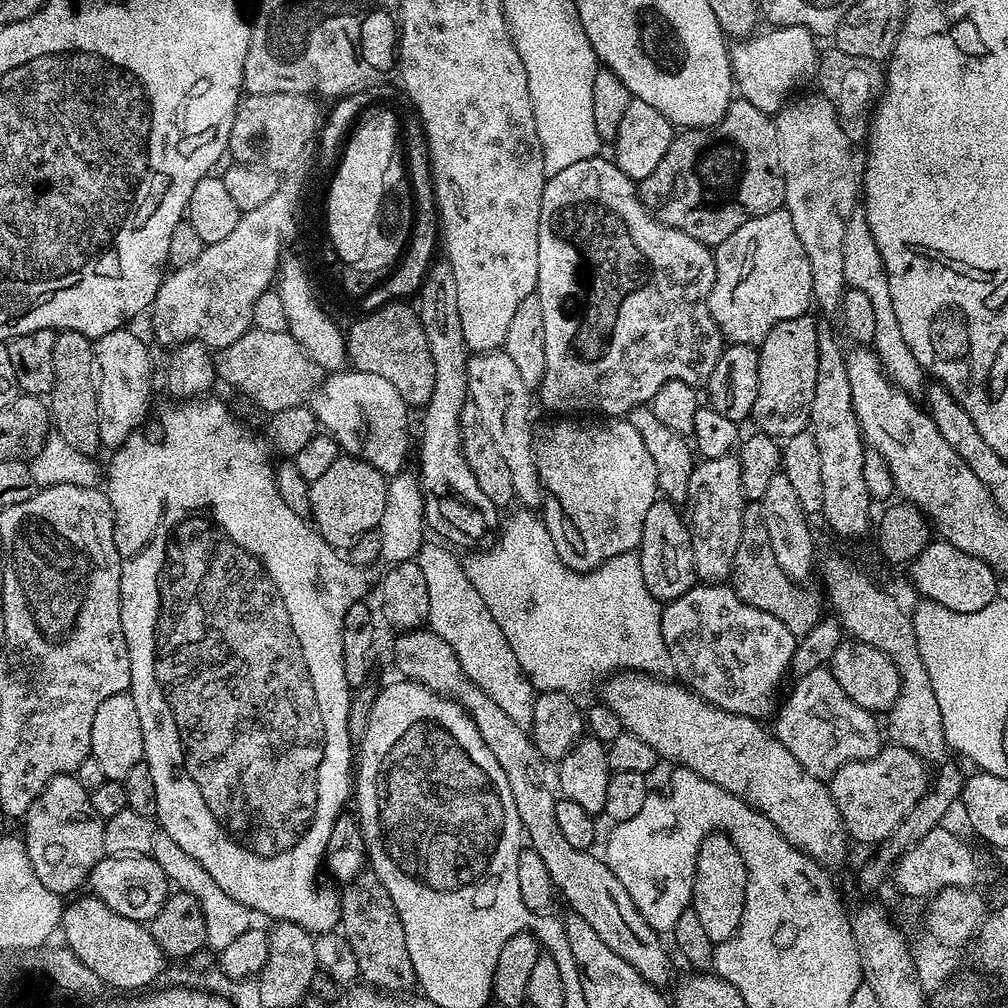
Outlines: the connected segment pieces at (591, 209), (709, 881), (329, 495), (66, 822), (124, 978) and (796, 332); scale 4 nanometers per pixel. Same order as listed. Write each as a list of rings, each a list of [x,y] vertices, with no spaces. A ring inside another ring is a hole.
[[[597,154],[558,174],[548,176],[542,190],[542,210],[538,218],[538,282],[535,295],[542,302],[542,319],[546,325],[546,374],[538,389],[540,400],[552,414],[599,414],[604,418],[624,418],[635,408],[651,405],[652,399],[666,382],[681,380],[693,386],[707,385],[718,358],[722,358],[726,341],[720,327],[710,314],[708,299],[714,286],[716,257],[709,245],[690,238],[677,228],[671,228],[657,220],[640,199],[637,181],[628,175],[611,159],[603,160]]]
[[[712,830],[700,844],[696,852],[696,877],[692,880],[692,900],[690,906],[702,921],[702,927],[712,944],[729,940],[742,922],[742,912],[746,906],[746,886],[748,871],[742,854],[734,846],[731,838],[719,830]]]
[[[340,454],[332,466],[327,467],[318,478],[309,483],[311,523],[329,546],[337,550],[347,550],[362,534],[377,531],[382,512],[386,507],[387,486],[386,476],[374,466],[358,457]]]
[[[75,774],[66,776],[55,776],[46,782],[42,794],[34,798],[30,810],[22,817],[24,832],[22,839],[26,846],[26,854],[30,858],[30,866],[34,866],[34,874],[42,878],[42,886],[46,890],[56,892],[61,898],[67,897],[67,892],[76,894],[85,887],[88,876],[94,870],[94,866],[99,860],[103,860],[104,847],[102,846],[102,834],[104,833],[103,818],[94,810],[92,805],[92,793],[87,792],[78,782]]]
[[[84,895],[75,897],[74,902],[69,901],[65,905],[59,927],[65,947],[107,987],[110,985],[120,990],[134,990],[133,992],[151,987],[150,984],[165,973],[168,963],[168,958],[155,942],[151,929],[139,920],[126,918],[125,915],[110,910],[96,896]]]
[[[805,314],[778,322],[758,346],[758,398],[754,398],[751,419],[768,436],[787,438],[809,431],[818,371],[817,321],[810,317]]]

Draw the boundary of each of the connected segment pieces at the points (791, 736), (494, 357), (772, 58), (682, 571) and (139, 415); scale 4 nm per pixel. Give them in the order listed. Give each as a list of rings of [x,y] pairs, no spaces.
[[[827,667],[810,670],[810,674],[799,677],[795,683],[788,701],[785,704],[783,701],[775,713],[774,735],[811,776],[831,778],[851,760],[874,758],[880,752],[882,741],[877,717],[849,698],[846,690],[838,686],[832,671]]]
[[[502,350],[477,352],[468,357],[468,395],[471,407],[476,407],[480,424],[492,439],[495,455],[506,462],[510,478],[514,482],[514,494],[525,509],[536,510],[542,504],[542,485],[538,474],[536,452],[532,449],[532,400],[530,389],[522,382],[513,359]]]
[[[781,25],[768,31],[735,41],[729,47],[729,56],[739,95],[763,112],[774,114],[784,106],[794,88],[815,75],[820,50],[808,28]]]
[[[657,498],[650,506],[650,510],[646,510],[646,522],[642,522],[642,538],[638,555],[646,588],[658,601],[673,600],[697,583],[688,521],[682,515],[681,509],[670,500]]]
[[[125,326],[94,341],[94,371],[98,377],[96,386],[96,393],[98,394],[98,434],[100,435],[101,445],[103,445],[105,449],[108,448],[108,450],[121,448],[130,438],[130,434],[141,427],[140,423],[143,422],[144,415],[148,412],[148,403],[151,402],[152,395],[154,395],[154,389],[152,387],[152,367],[150,366],[150,354],[148,353],[149,345],[147,343],[143,344],[130,329],[131,327]]]

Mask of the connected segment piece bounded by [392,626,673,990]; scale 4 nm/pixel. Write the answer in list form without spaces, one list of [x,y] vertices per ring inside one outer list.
[[[421,626],[401,631],[397,636],[400,637],[392,644],[392,656],[396,659],[399,675],[426,686],[440,696],[455,700],[463,706],[474,726],[478,726],[482,742],[490,746],[490,754],[498,758],[498,766],[502,766],[502,774],[506,774],[506,782],[510,782],[510,794],[514,794],[514,806],[518,806],[523,835],[527,843],[528,840],[532,843],[529,844],[531,851],[536,852],[542,862],[546,862],[546,870],[556,885],[557,893],[561,897],[564,895],[565,902],[572,907],[569,909],[575,915],[586,918],[586,922],[590,922],[590,927],[598,933],[598,938],[602,938],[602,942],[606,942],[606,946],[610,946],[618,958],[630,962],[630,966],[634,966],[634,970],[646,978],[646,982],[661,990],[667,989],[667,984],[673,983],[672,960],[656,933],[659,931],[646,922],[634,904],[634,898],[630,898],[626,886],[618,882],[608,863],[599,855],[591,856],[591,851],[575,848],[566,842],[558,826],[557,793],[548,789],[549,765],[534,746],[531,735],[524,732],[488,694],[468,680],[459,665],[458,656],[438,634]]]

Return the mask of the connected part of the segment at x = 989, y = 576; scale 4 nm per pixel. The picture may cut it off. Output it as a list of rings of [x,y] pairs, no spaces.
[[[933,539],[910,562],[912,584],[920,591],[925,600],[933,600],[955,612],[973,612],[982,610],[990,601],[997,599],[997,573],[986,562],[974,554],[966,554],[947,544],[945,540]]]

